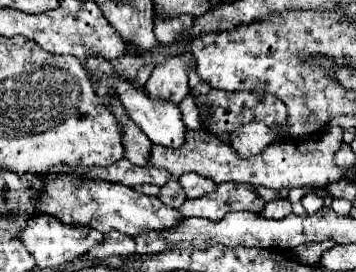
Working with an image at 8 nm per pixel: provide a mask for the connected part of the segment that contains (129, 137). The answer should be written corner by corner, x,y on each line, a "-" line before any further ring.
113,99
109,105
111,113
117,117
117,121
121,123
121,127
125,127
123,131
123,145
125,145
125,159
129,159
133,165
149,165
149,149
153,147
153,143
149,143
147,135
133,125
133,121
125,115
123,107

